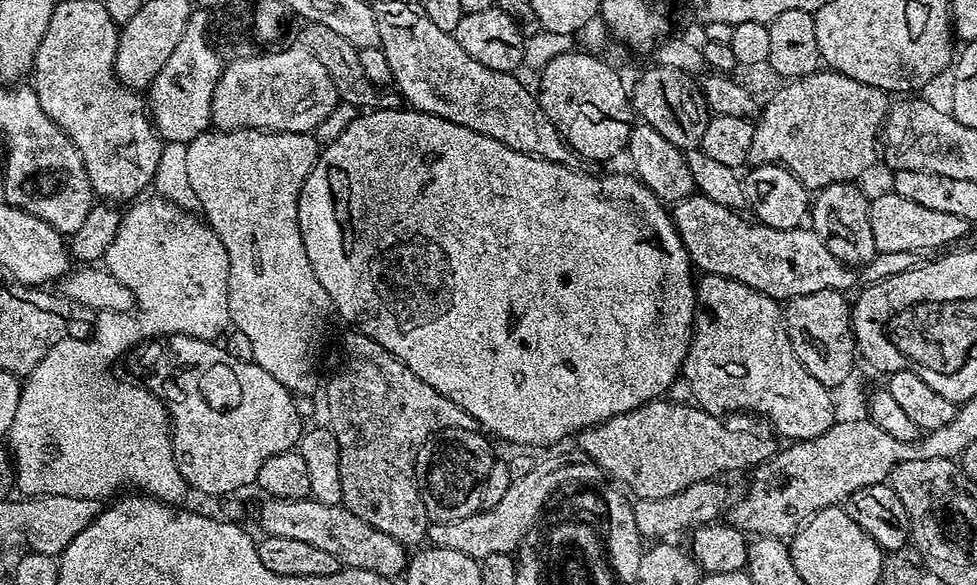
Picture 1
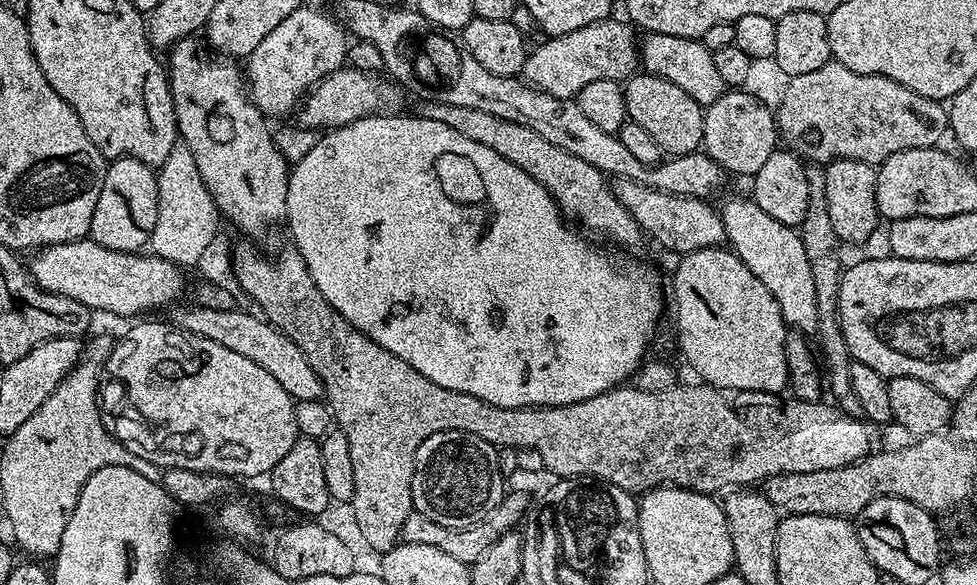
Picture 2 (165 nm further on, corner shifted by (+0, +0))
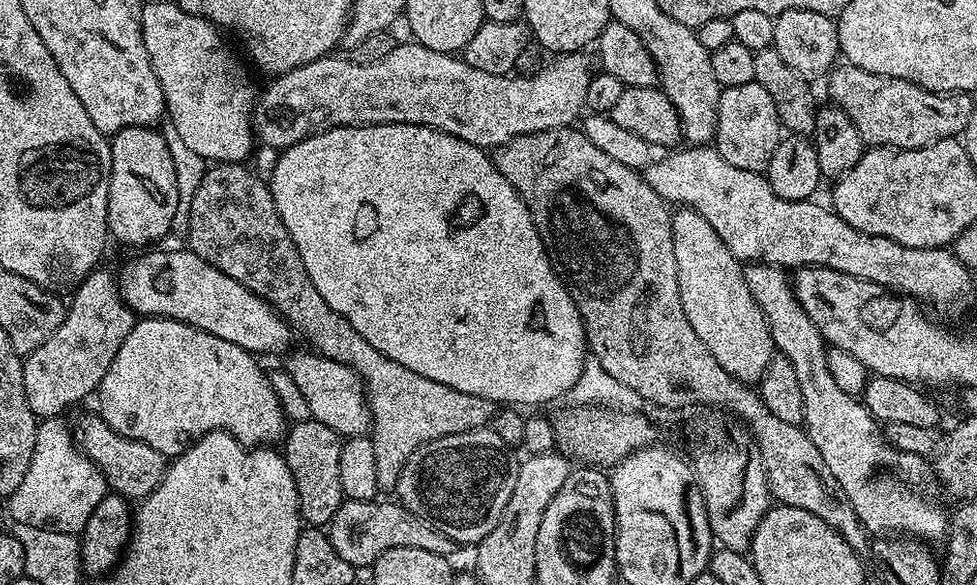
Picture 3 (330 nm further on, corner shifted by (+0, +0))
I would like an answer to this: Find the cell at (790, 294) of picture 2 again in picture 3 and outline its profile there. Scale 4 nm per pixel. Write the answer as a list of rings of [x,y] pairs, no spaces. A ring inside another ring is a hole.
[[[776,264],[743,265],[746,286],[750,286],[750,294],[754,294],[754,302],[762,310],[772,335],[775,351],[781,356],[790,358],[790,366],[794,366],[794,374],[798,374],[798,386],[802,389],[802,410],[804,423],[802,425],[808,437],[818,446],[818,454],[822,454],[826,466],[830,466],[830,474],[838,482],[840,492],[846,494],[850,506],[854,506],[854,514],[858,514],[860,523],[869,533],[875,534],[903,534],[908,538],[915,538],[925,542],[932,540],[943,541],[948,534],[949,513],[944,513],[942,505],[936,501],[932,493],[934,472],[929,461],[918,454],[906,454],[889,444],[882,435],[881,425],[868,413],[866,406],[857,397],[845,394],[834,382],[828,365],[828,349],[824,336],[810,322],[810,314],[802,310],[796,297],[796,290],[789,273]]]

